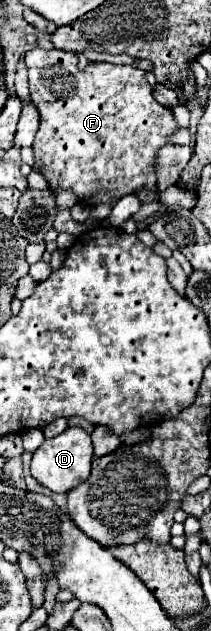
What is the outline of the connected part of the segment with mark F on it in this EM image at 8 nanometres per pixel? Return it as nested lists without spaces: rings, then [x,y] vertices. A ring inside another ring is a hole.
[[[32,49],[26,53],[26,65],[30,75],[30,97],[40,111],[40,129],[34,139],[36,171],[42,171],[54,193],[72,189],[84,203],[104,203],[120,199],[140,187],[154,187],[154,159],[156,151],[168,143],[168,135],[176,129],[176,119],[170,109],[160,105],[152,97],[152,87],[146,81],[146,71],[134,65],[110,65],[88,63],[86,69],[78,69],[78,57],[72,51],[62,49]]]

